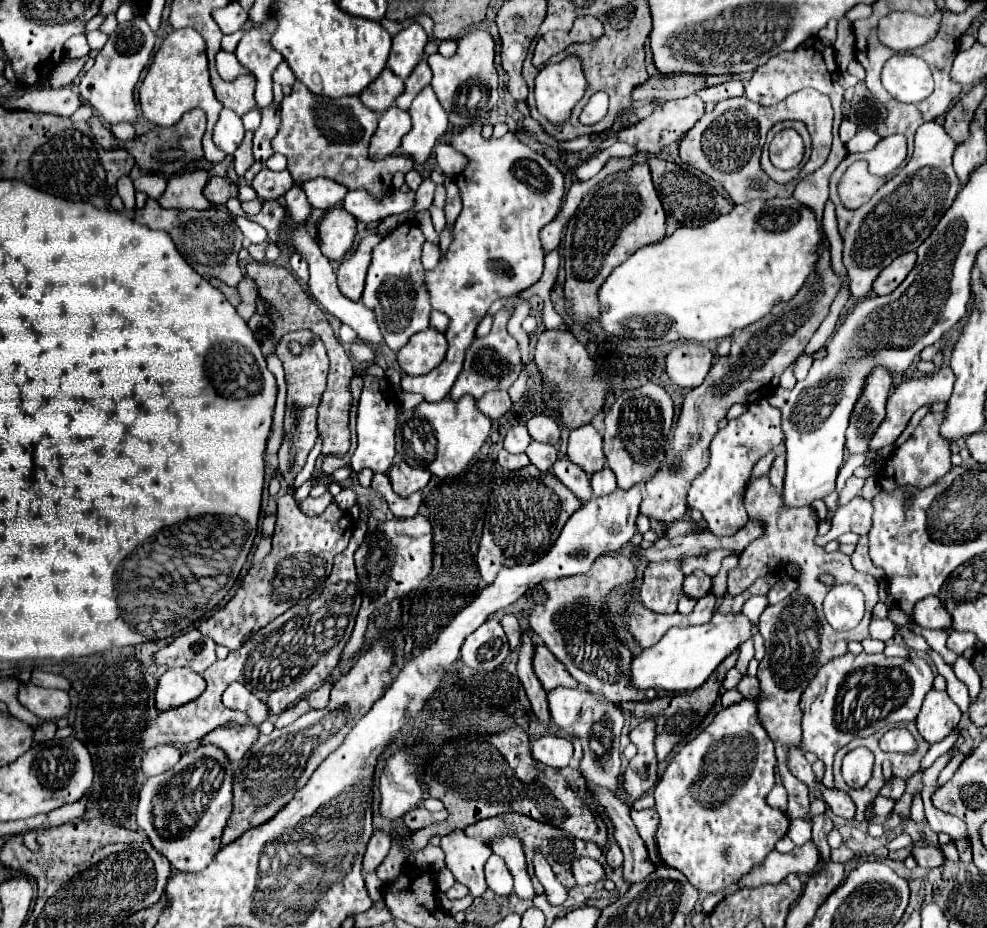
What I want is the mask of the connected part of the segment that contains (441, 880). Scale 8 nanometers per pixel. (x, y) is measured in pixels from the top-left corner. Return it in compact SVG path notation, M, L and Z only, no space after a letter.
M443 868L437 879L438 890L446 893L454 884L455 878L453 874L447 868Z

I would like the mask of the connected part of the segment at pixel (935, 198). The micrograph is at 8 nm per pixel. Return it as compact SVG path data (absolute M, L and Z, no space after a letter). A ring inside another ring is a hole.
M926 122L918 128L916 136L914 136L914 154L912 154L912 160L902 168L898 170L898 174L894 178L890 178L874 196L868 204L864 204L862 208L858 210L846 210L840 200L838 200L838 194L836 194L836 184L838 180L842 178L842 174L846 172L846 168L854 162L854 160L860 160L864 158L864 154L848 154L840 166L834 170L832 178L830 178L830 200L834 202L836 206L836 220L838 220L838 230L840 230L840 236L842 236L842 242L844 242L844 266L846 266L846 272L848 272L848 278L850 278L850 292L854 298L862 300L866 298L866 294L872 290L872 282L876 280L876 276L902 252L910 252L910 250L916 250L930 234L932 230L936 228L936 224L940 222L940 218L944 216L944 212L952 206L952 202L956 200L956 194L958 194L958 176L954 174L952 170L952 154L956 150L956 144L954 140L944 132L944 128L938 124L938 122Z

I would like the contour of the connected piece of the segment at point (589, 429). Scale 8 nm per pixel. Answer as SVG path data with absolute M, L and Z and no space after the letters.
M584 424L582 428L570 430L568 456L586 474L594 474L600 468L604 468L606 458L602 452L602 436L598 434L598 430L592 424Z

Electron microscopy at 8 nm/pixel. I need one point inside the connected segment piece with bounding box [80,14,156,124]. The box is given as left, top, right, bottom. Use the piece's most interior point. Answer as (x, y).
(108, 86)

